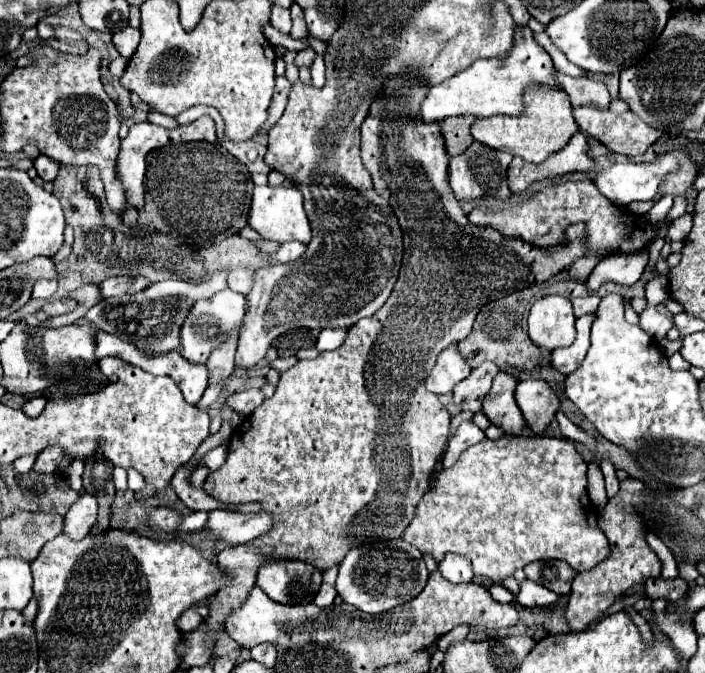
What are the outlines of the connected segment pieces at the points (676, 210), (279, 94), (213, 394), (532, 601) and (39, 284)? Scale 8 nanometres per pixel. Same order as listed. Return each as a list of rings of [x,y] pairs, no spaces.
[[[678,195],[678,197],[674,199],[674,205],[672,205],[666,221],[674,221],[676,217],[680,217],[680,215],[684,215],[684,213],[686,213],[686,197],[684,197],[684,195]]]
[[[276,77],[276,87],[274,87],[274,97],[272,97],[272,103],[270,103],[270,117],[268,117],[268,125],[264,125],[262,131],[268,131],[274,121],[280,119],[280,113],[284,111],[286,107],[286,101],[288,101],[288,89],[290,89],[290,83],[286,77]]]
[[[214,383],[214,385],[208,385],[206,387],[206,391],[204,391],[204,395],[202,395],[202,399],[200,399],[200,403],[198,403],[198,407],[202,409],[208,409],[216,399],[218,399],[218,395],[220,395],[220,391],[222,391],[222,385],[220,383]]]
[[[530,579],[520,581],[520,591],[514,597],[514,601],[522,607],[548,607],[556,599],[558,599],[556,593],[552,593],[550,589],[544,589],[538,583],[532,583]]]
[[[40,279],[34,283],[32,299],[50,299],[56,293],[58,279]]]

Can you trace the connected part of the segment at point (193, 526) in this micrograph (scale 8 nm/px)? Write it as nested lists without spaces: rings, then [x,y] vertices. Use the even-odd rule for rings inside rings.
[[[206,511],[184,515],[184,523],[180,525],[178,531],[198,531],[198,529],[202,529],[206,525],[206,521],[208,521],[208,513]]]

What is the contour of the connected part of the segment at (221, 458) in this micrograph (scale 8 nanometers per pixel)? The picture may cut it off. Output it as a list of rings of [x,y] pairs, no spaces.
[[[219,445],[210,449],[198,463],[196,467],[207,467],[210,472],[219,469],[226,461],[228,455],[228,449],[226,445]]]

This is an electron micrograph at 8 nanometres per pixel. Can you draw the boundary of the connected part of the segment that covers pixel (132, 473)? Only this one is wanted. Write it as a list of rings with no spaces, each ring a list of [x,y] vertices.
[[[128,469],[128,487],[134,493],[140,493],[144,487],[144,477],[136,469]]]

